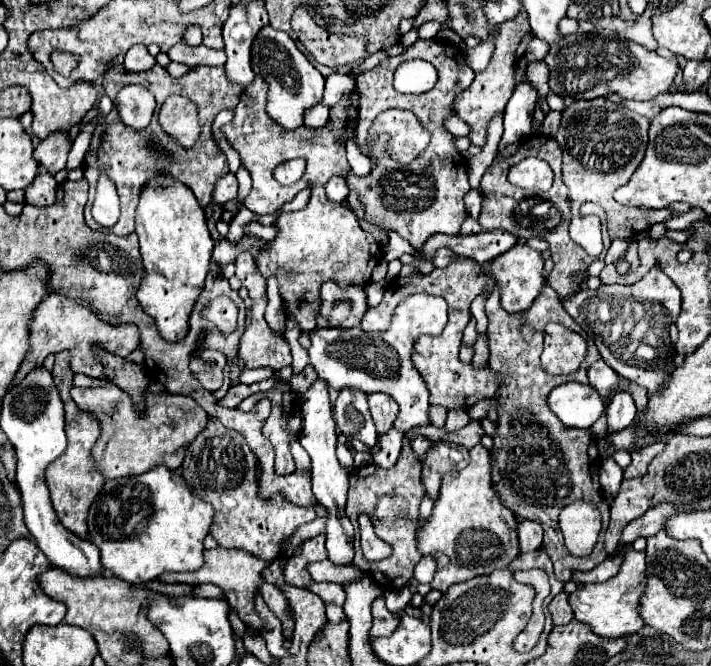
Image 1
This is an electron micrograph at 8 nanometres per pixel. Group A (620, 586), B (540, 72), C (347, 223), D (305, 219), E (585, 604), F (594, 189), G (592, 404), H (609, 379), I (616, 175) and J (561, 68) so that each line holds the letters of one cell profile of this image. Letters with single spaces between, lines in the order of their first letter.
A E
B
C D
F I
G
H
J

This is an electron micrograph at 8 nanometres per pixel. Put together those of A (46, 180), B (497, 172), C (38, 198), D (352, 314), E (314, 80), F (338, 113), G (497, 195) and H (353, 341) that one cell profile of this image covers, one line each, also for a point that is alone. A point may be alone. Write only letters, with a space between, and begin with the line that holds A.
A C
B G
D
E
F
H

